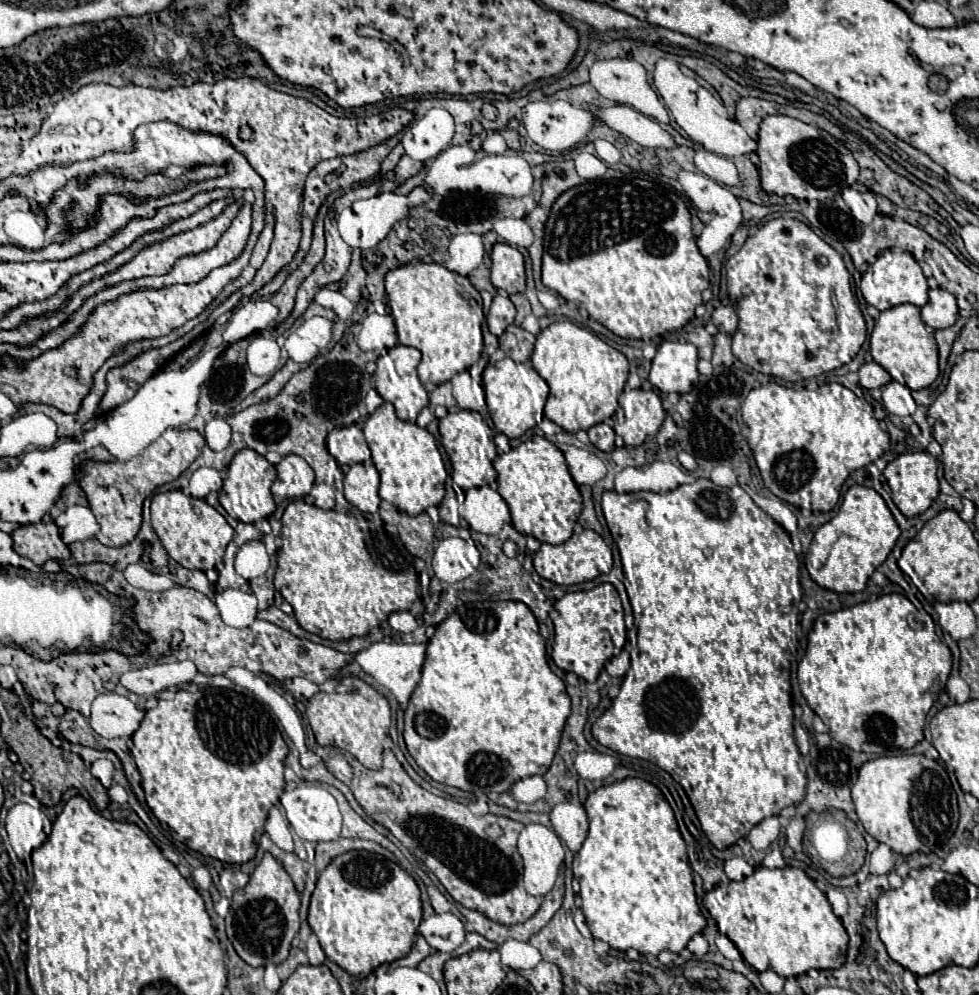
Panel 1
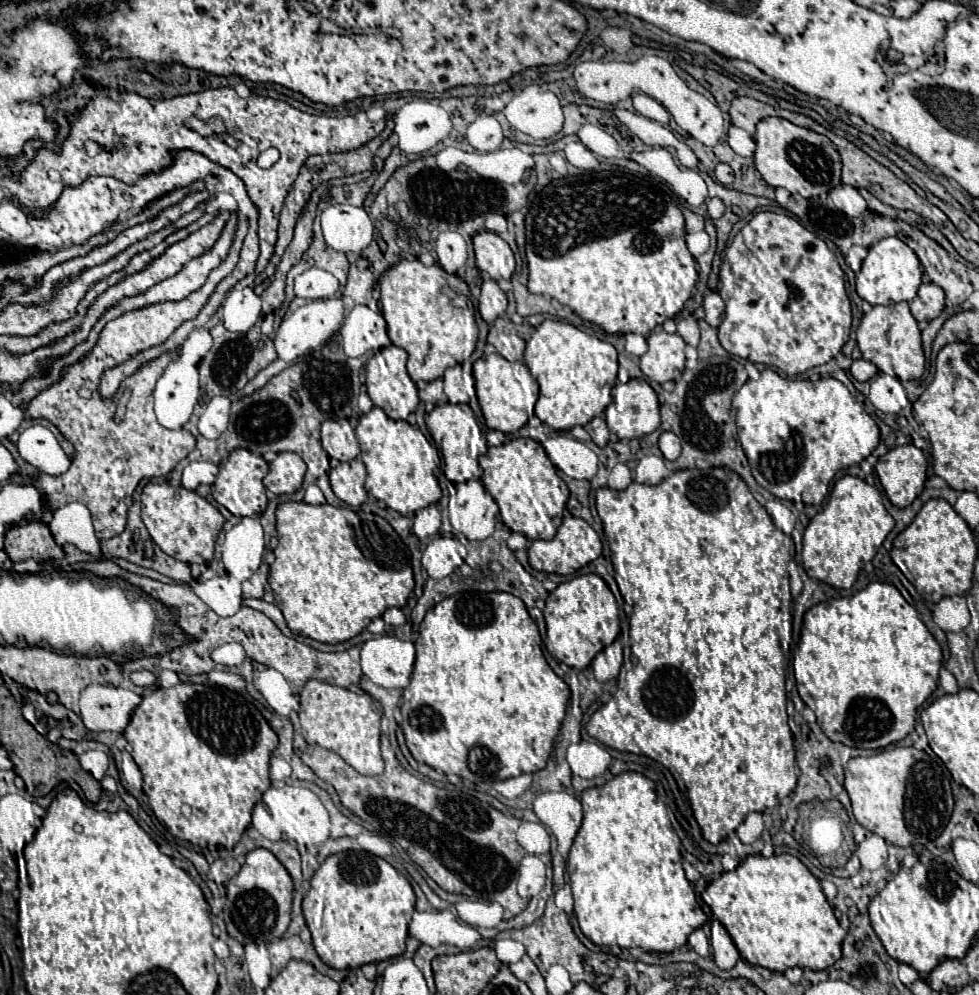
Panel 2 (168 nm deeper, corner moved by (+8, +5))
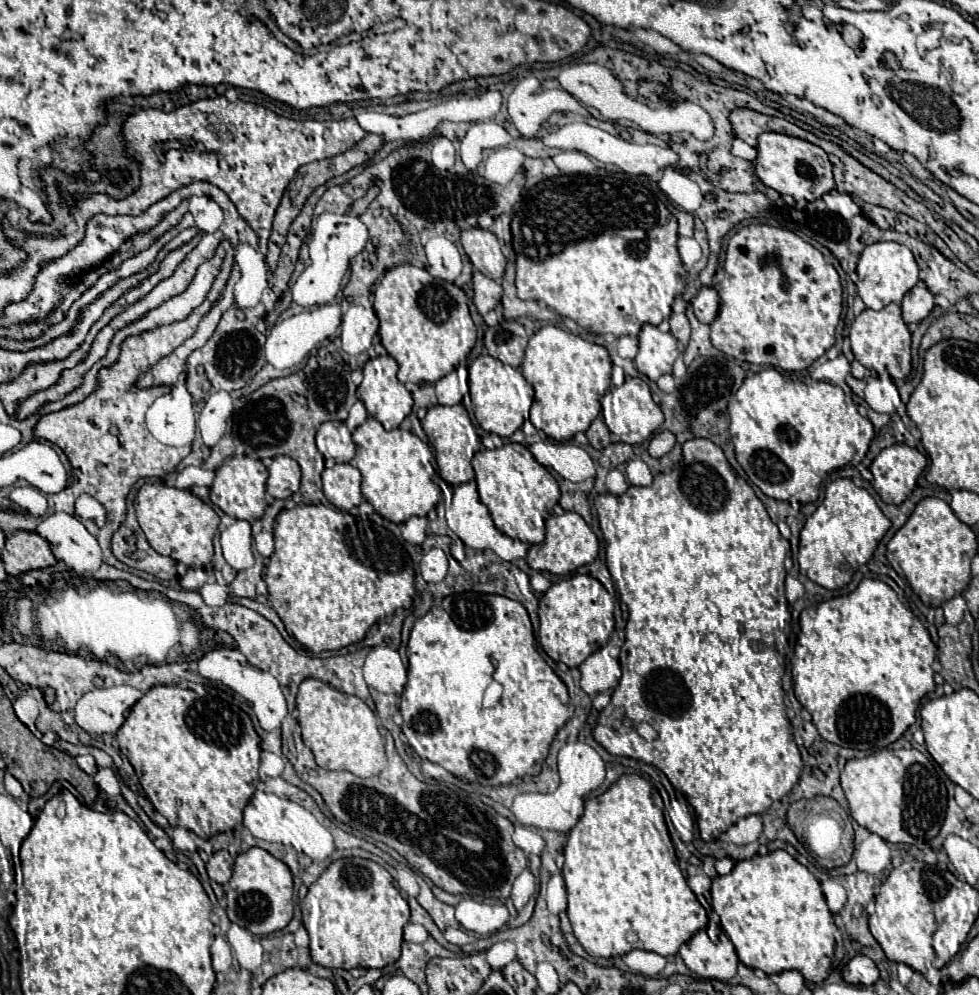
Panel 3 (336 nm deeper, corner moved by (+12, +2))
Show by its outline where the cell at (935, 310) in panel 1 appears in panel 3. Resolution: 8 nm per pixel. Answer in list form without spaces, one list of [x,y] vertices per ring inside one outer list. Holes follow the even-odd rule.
[[[918,281],[902,301],[902,315],[906,323],[920,323],[934,309],[934,295],[928,291],[926,283]]]

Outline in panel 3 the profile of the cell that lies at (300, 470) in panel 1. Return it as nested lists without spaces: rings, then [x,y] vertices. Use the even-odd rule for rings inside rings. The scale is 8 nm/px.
[[[288,455],[274,457],[272,465],[268,467],[266,493],[270,493],[276,499],[288,499],[298,491],[298,485],[300,485],[300,465]]]

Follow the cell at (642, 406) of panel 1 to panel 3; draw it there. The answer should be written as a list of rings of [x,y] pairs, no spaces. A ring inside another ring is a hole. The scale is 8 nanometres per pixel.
[[[626,377],[626,383],[622,387],[610,387],[606,391],[606,395],[602,397],[602,417],[610,433],[614,433],[620,441],[630,445],[650,439],[664,421],[660,407],[652,401],[646,381],[642,381],[640,377]]]

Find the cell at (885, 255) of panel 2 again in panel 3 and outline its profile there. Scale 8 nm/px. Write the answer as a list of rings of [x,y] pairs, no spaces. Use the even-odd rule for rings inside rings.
[[[884,241],[868,245],[858,261],[858,297],[866,303],[866,307],[880,311],[890,303],[902,303],[902,297],[918,283],[918,265],[912,251],[906,245]]]

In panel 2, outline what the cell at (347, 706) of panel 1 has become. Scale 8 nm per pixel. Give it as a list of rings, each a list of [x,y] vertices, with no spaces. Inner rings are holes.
[[[308,680],[300,692],[300,724],[304,728],[304,740],[308,744],[318,744],[334,754],[338,754],[346,764],[356,768],[364,776],[378,776],[384,770],[384,760],[380,754],[380,718],[382,708],[370,694],[356,694],[354,690],[340,688],[328,682]]]

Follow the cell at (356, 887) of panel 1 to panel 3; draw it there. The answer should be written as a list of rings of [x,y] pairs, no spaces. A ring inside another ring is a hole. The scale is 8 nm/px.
[[[362,857],[338,859],[328,865],[328,869],[310,885],[308,895],[300,903],[302,923],[310,935],[310,955],[312,961],[328,969],[354,969],[354,967],[386,967],[398,961],[402,945],[402,929],[410,919],[408,901],[394,887],[392,875],[374,861]]]

